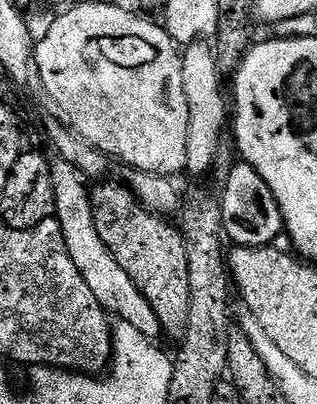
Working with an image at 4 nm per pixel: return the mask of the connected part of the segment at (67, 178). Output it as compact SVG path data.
M53 160L50 165L52 174L52 186L54 187L54 207L56 208L54 219L62 227L62 239L66 239L66 251L70 251L70 259L74 259L74 267L78 267L78 275L86 279L86 287L94 299L104 308L105 313L113 318L130 323L130 327L138 327L142 335L149 339L161 336L162 330L158 323L158 317L154 315L154 309L134 287L130 275L118 267L114 255L102 243L98 235L98 227L94 227L94 211L92 210L92 195L85 178L77 172L69 161Z

